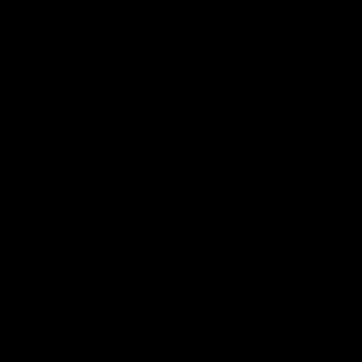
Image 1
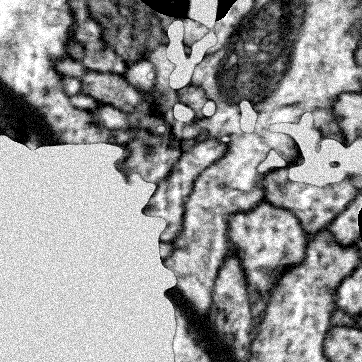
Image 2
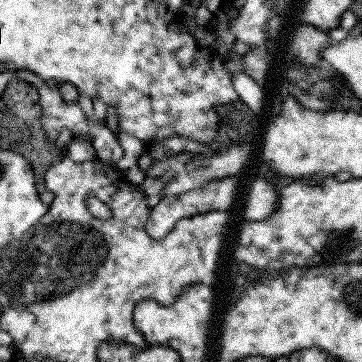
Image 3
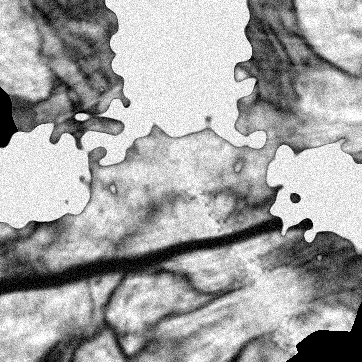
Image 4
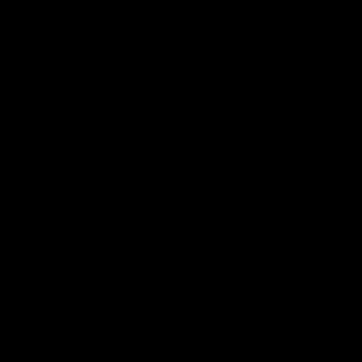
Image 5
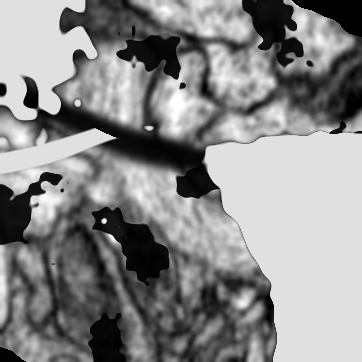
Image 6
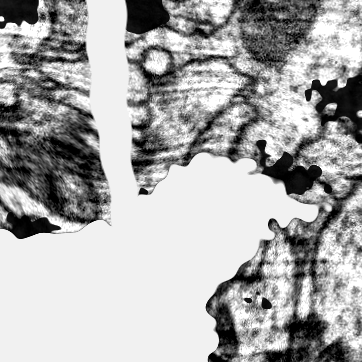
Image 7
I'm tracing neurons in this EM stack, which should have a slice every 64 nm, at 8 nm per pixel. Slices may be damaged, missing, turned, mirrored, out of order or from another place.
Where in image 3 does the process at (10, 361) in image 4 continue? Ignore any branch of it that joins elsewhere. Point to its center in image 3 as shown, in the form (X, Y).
(68, 285)

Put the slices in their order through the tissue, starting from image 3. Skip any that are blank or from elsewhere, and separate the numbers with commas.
3, 2, 7, 4, 6

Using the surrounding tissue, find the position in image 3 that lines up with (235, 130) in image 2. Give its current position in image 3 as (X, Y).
(134, 246)

